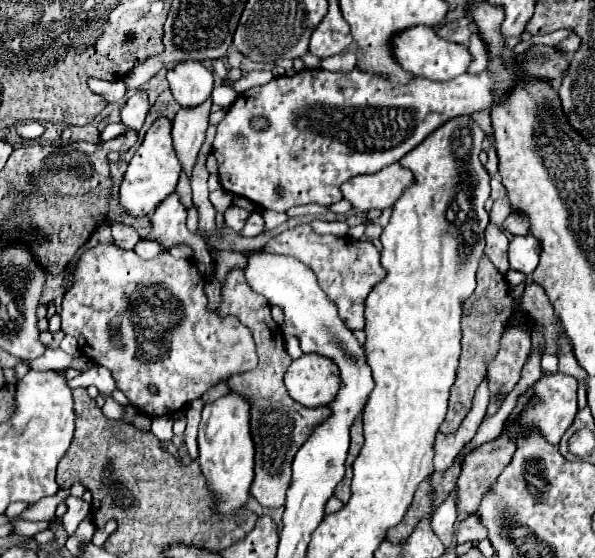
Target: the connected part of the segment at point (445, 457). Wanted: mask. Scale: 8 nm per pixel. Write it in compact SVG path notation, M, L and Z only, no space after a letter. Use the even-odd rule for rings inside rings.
M484 380L478 386L476 394L474 394L474 406L468 412L468 416L464 418L462 426L454 434L442 434L442 432L436 434L436 440L434 440L434 470L436 472L448 470L452 466L456 454L474 438L478 426L484 420L484 412L486 412L486 406L488 406L488 398L490 398L488 382Z

